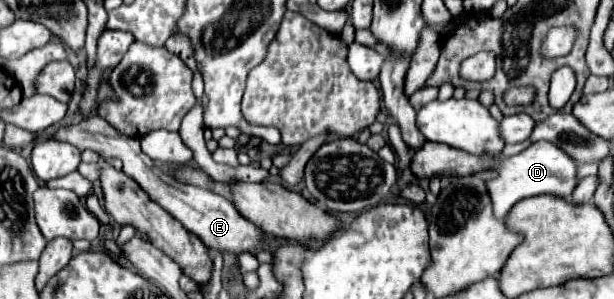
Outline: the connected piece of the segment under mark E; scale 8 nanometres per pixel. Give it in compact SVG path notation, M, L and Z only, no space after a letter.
M98 114L88 120L82 120L76 126L60 128L54 138L60 138L62 142L76 144L76 148L80 148L80 150L90 148L98 154L104 154L106 158L114 158L114 156L120 158L124 162L124 172L130 178L134 178L140 184L140 188L146 190L154 202L158 202L164 210L168 210L174 218L178 218L188 232L196 234L208 248L228 252L228 254L240 254L240 252L250 252L252 248L260 246L262 230L256 224L248 222L226 198L220 198L220 196L216 196L208 190L196 188L196 186L176 182L170 174L166 174L154 166L154 162L142 152L138 138L120 134L118 130L112 130L112 126L108 126L108 122L104 122L104 118L100 118Z

